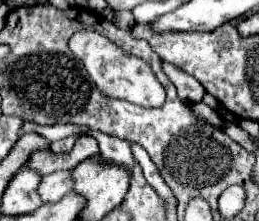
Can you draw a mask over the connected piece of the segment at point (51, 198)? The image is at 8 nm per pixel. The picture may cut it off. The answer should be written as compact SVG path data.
M60 170L60 172L44 176L42 182L40 182L40 186L38 186L40 198L44 202L58 202L64 194L68 194L72 190L74 190L72 174L66 172L66 170Z

